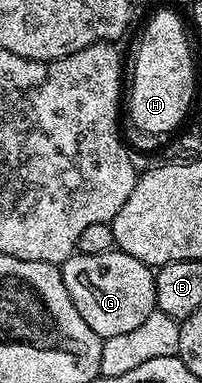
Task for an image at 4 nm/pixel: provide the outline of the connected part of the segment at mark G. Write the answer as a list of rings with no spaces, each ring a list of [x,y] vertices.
[[[116,249],[90,255],[75,253],[66,263],[60,264],[60,268],[63,285],[67,285],[67,293],[71,293],[79,317],[83,317],[102,339],[119,337],[119,333],[143,325],[143,321],[157,310],[154,268],[143,261],[135,261],[135,257],[127,253]]]

